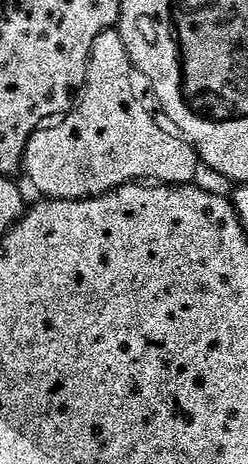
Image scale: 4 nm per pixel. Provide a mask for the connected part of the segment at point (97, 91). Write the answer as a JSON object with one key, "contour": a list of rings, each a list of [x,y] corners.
{"contour":[[[118,28],[107,29],[101,35],[97,35],[97,43],[93,43],[93,51],[89,58],[85,88],[81,93],[81,98],[83,97],[83,99],[81,100],[80,98],[74,108],[72,108],[62,120],[55,123],[60,123],[60,125],[52,124],[50,127],[38,129],[27,143],[27,150],[21,165],[25,170],[25,173],[27,169],[27,177],[31,180],[32,187],[39,192],[39,195],[52,201],[83,201],[86,197],[100,197],[103,193],[112,193],[115,189],[121,188],[122,185],[129,185],[132,183],[162,183],[172,186],[189,185],[196,180],[195,176],[198,175],[199,169],[201,170],[201,162],[199,156],[195,153],[195,148],[193,148],[188,141],[184,141],[182,136],[172,132],[170,128],[167,128],[168,130],[162,129],[162,127],[151,118],[150,111],[135,98],[135,87],[131,79],[131,69],[133,73],[133,59],[129,55],[129,51],[121,39]]]}

